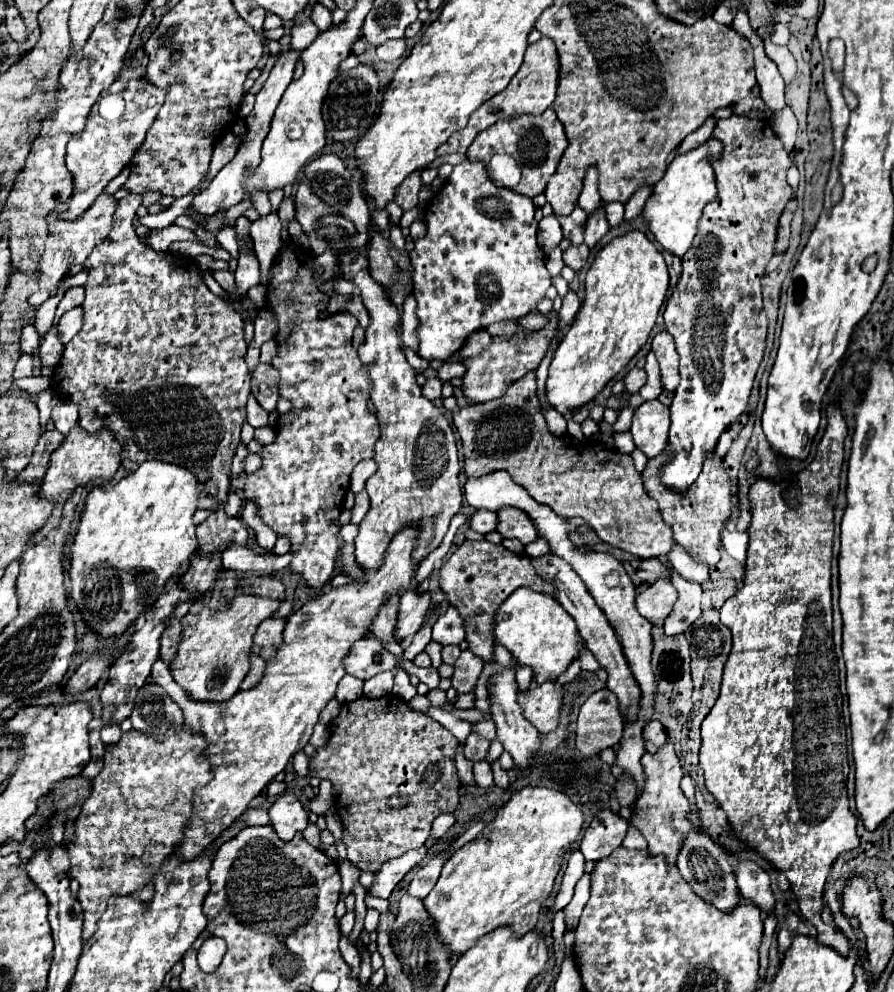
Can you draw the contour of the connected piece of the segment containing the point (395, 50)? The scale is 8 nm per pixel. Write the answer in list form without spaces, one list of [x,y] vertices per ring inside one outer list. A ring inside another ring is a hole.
[[[396,38],[396,40],[388,40],[384,44],[380,44],[376,48],[376,54],[382,62],[394,62],[398,60],[406,50],[406,40],[404,38]]]

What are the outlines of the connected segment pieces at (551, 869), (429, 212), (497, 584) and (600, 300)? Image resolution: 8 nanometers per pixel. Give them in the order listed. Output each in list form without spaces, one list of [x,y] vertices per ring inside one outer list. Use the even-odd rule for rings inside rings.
[[[526,786],[498,810],[498,816],[472,842],[446,860],[436,886],[424,898],[424,906],[454,956],[472,948],[478,938],[498,926],[510,926],[516,934],[536,926],[540,908],[550,896],[556,874],[564,858],[570,856],[582,824],[582,808],[564,792]]]
[[[466,160],[454,166],[446,184],[428,202],[424,220],[428,232],[416,240],[416,248],[410,252],[418,300],[416,314],[420,320],[418,354],[424,360],[448,360],[464,346],[472,332],[484,330],[500,320],[526,316],[552,286],[552,278],[544,266],[544,252],[536,242],[538,222],[534,220],[534,202],[528,196],[492,184],[484,164]]]
[[[464,540],[464,544],[458,546],[458,550],[440,568],[440,588],[444,590],[448,602],[456,606],[460,616],[464,618],[468,648],[482,660],[492,658],[492,646],[494,646],[492,616],[496,614],[498,606],[520,586],[528,586],[536,592],[554,594],[552,584],[544,582],[534,572],[526,554],[514,554],[504,546],[490,544],[488,540],[482,542]]]
[[[630,230],[610,244],[598,250],[588,274],[586,274],[586,296],[576,314],[572,326],[560,340],[558,350],[554,352],[554,360],[550,364],[550,374],[546,380],[546,396],[548,404],[556,406],[556,410],[564,416],[570,410],[580,408],[582,404],[590,402],[608,380],[612,380],[630,360],[632,356],[646,344],[648,334],[656,322],[658,310],[668,292],[668,268],[660,250],[646,238],[640,230]]]

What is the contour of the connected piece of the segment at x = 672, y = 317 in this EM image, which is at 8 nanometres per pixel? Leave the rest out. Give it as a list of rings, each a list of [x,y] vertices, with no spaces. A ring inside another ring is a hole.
[[[734,114],[728,120],[718,120],[712,136],[724,144],[722,158],[712,162],[718,196],[702,212],[696,238],[682,258],[684,268],[680,282],[674,286],[664,310],[666,330],[674,336],[676,350],[680,354],[680,386],[676,388],[670,406],[672,424],[668,444],[674,452],[674,458],[662,470],[662,484],[668,484],[678,492],[686,492],[688,486],[698,478],[704,454],[716,446],[720,434],[734,420],[738,420],[748,406],[752,382],[764,356],[768,328],[768,318],[762,308],[760,280],[774,254],[782,210],[794,196],[794,188],[786,180],[792,160],[768,120]]]

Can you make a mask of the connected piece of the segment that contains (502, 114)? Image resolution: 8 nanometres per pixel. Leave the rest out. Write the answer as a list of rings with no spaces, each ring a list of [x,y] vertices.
[[[542,36],[538,42],[528,44],[526,48],[526,56],[524,62],[520,66],[520,70],[516,72],[516,76],[510,80],[508,88],[504,88],[504,92],[492,96],[492,100],[486,100],[468,120],[468,126],[460,132],[454,132],[446,144],[438,146],[436,156],[444,156],[444,154],[466,154],[468,146],[472,144],[472,140],[476,138],[478,132],[486,130],[488,126],[492,126],[496,120],[502,118],[510,118],[510,116],[520,116],[520,114],[542,114],[546,108],[552,106],[554,98],[556,98],[556,88],[558,88],[558,52],[556,46],[550,38]]]

